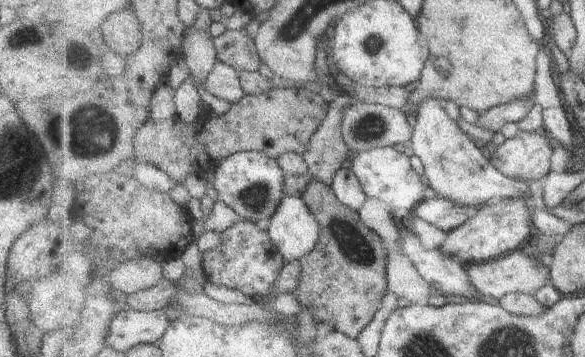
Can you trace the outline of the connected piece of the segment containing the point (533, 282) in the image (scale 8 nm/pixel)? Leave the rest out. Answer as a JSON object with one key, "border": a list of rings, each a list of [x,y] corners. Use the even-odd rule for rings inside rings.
{"border":[[[522,249],[508,253],[507,255],[466,266],[466,270],[480,296],[490,296],[500,300],[503,296],[516,293],[535,295],[538,290],[551,284],[551,267],[545,265],[540,259],[528,255]]]}

